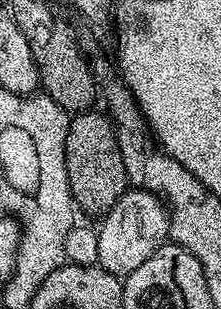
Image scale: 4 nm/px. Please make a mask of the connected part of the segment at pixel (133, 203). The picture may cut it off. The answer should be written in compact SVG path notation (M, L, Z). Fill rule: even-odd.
M128 189L100 223L103 224L97 227L97 263L111 275L132 275L169 239L169 212L163 200L148 191Z

